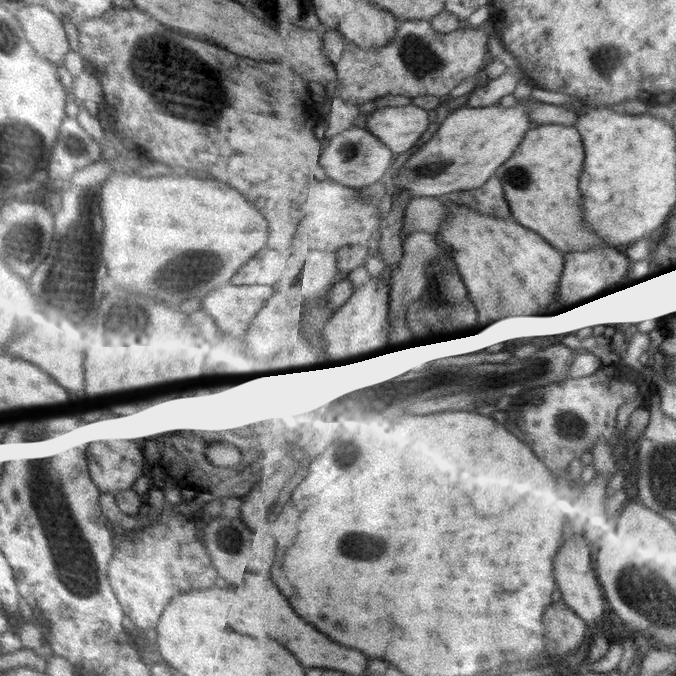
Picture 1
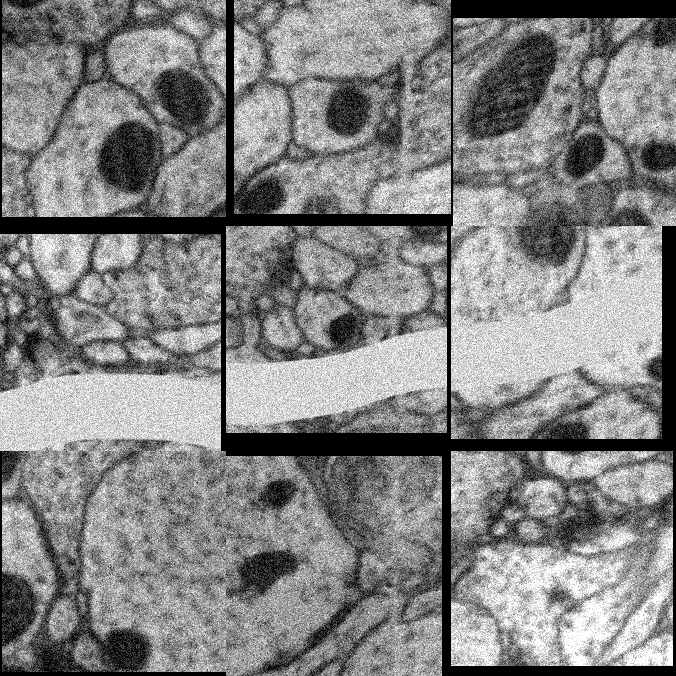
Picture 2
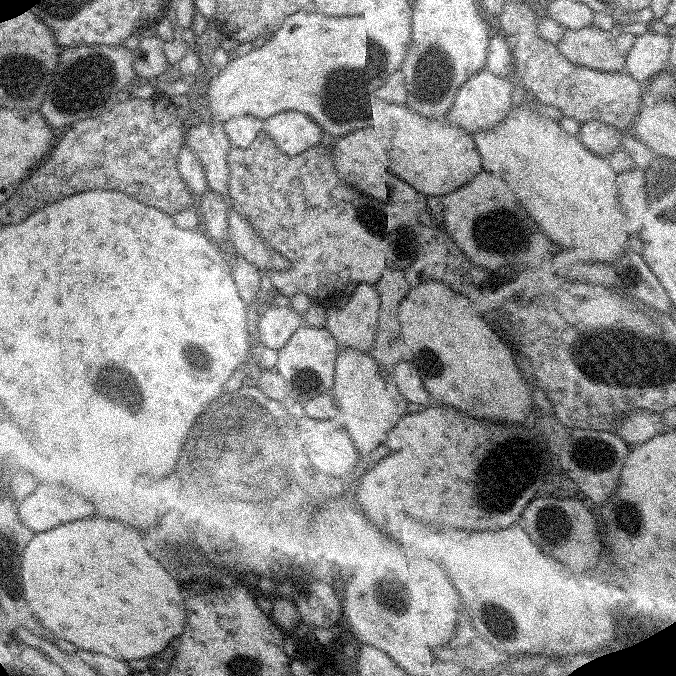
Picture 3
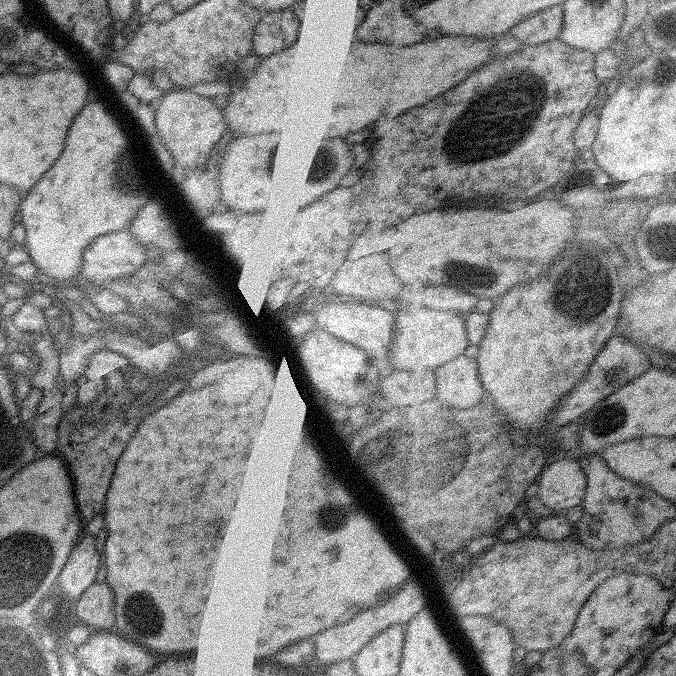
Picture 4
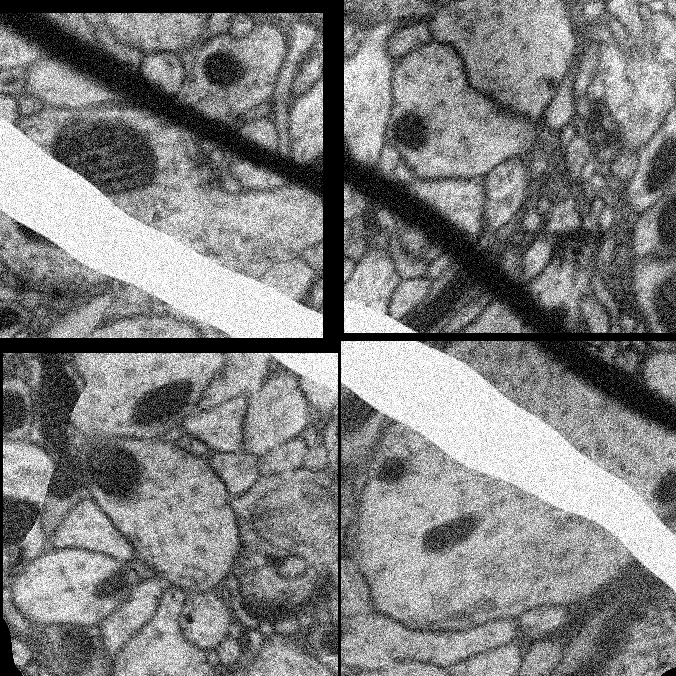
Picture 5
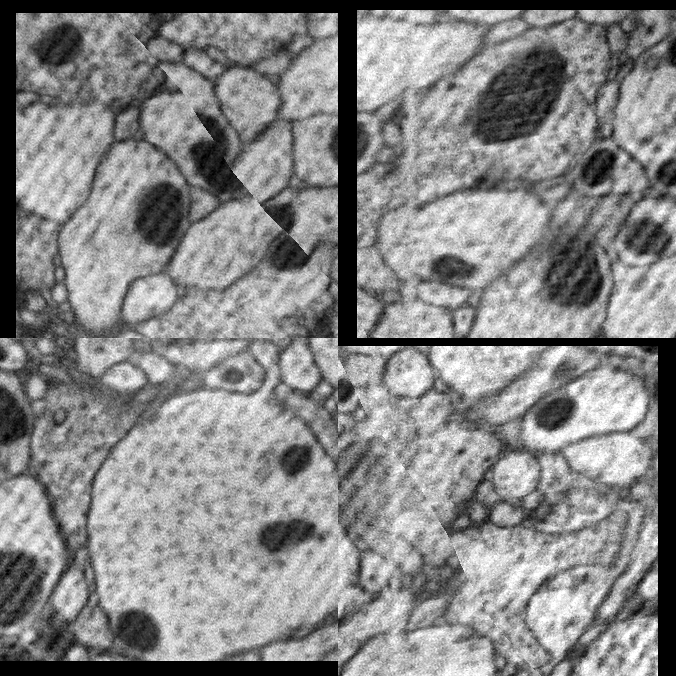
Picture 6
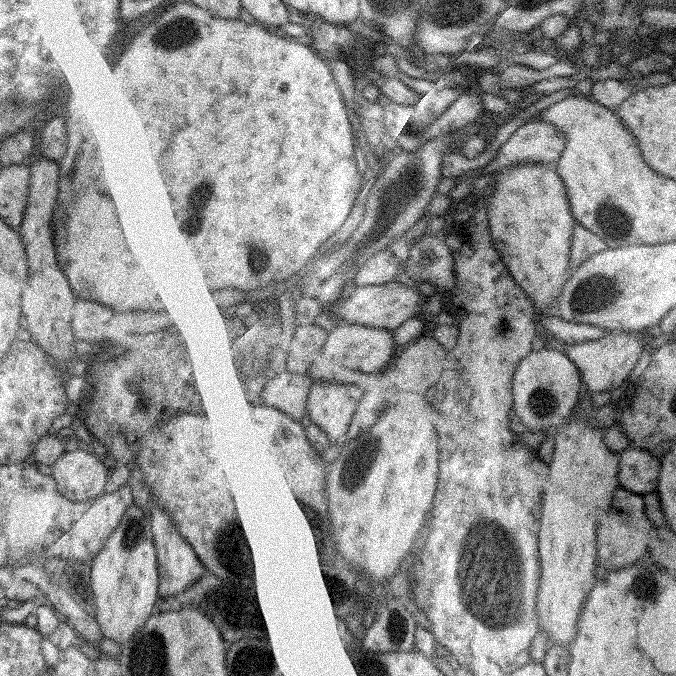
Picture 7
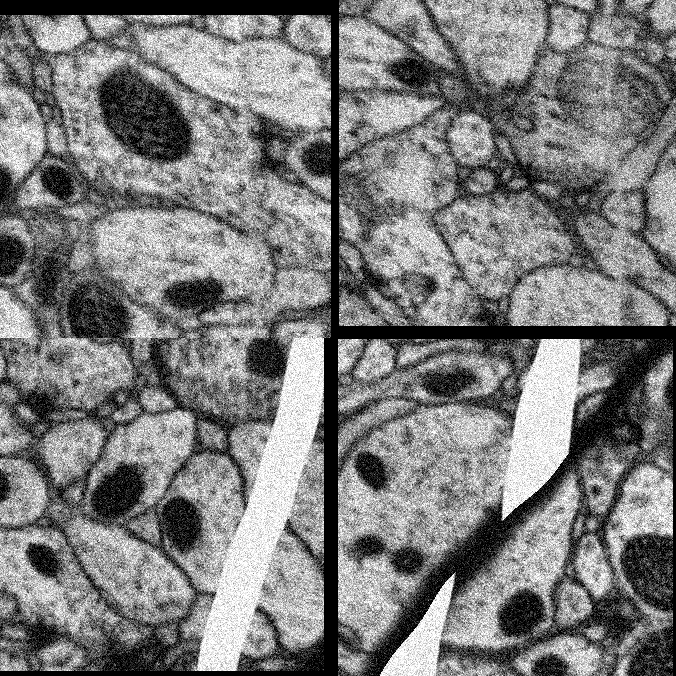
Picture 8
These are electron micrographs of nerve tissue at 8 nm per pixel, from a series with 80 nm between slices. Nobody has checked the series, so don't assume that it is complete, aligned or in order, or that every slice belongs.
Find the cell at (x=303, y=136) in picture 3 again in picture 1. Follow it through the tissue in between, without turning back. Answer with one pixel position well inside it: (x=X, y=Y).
(x=584, y=274)

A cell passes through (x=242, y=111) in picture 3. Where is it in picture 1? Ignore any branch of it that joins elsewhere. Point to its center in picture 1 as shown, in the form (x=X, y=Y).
(x=539, y=179)

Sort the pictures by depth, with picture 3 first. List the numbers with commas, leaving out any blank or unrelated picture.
3, 2, 6, 4, 8, 7, 5, 1

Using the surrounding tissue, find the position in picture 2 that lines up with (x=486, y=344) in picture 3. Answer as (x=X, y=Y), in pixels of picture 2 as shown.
(x=441, y=175)

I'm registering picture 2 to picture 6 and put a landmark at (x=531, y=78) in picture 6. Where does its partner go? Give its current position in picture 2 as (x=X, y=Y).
(x=519, y=70)

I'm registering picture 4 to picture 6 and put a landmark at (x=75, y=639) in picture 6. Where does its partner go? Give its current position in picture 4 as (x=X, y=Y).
(x=76, y=621)

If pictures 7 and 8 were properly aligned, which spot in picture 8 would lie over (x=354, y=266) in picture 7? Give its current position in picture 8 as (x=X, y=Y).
(x=364, y=381)

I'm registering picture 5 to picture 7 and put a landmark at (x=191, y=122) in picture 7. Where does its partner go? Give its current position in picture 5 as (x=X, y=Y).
(x=553, y=517)

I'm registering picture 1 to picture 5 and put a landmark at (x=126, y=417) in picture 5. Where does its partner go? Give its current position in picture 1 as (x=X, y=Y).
(x=162, y=269)

